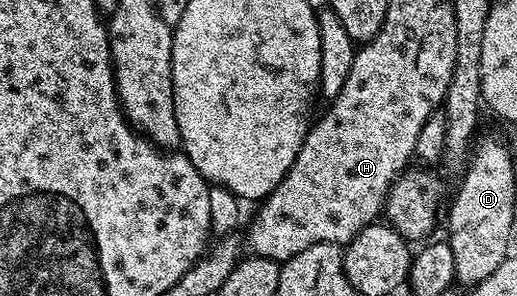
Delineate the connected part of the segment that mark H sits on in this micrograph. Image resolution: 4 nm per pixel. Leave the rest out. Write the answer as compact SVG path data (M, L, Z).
M381 31L376 32L374 39L370 42L360 45L355 51L355 59L349 68L349 76L345 80L341 92L328 105L331 107L328 108L327 115L320 122L318 119L308 129L307 139L304 140L299 154L295 157L291 171L283 177L281 184L277 184L277 188L272 194L262 199L260 206L263 207L260 208L259 215L256 216L255 223L251 226L250 253L261 258L272 258L273 261L282 264L297 252L301 252L318 242L346 244L351 239L356 238L366 226L372 225L378 219L375 217L378 214L380 217L384 213L387 205L387 195L391 193L392 186L395 185L400 175L406 171L403 169L407 166L407 157L410 159L414 155L417 136L421 136L421 128L425 128L425 120L429 120L429 116L436 113L444 105L444 98L453 72L454 64L452 64L451 58L435 58L435 62L431 62L431 70L411 70L411 66L407 66L407 58L403 58L403 70L399 70L399 66L395 66L395 58L391 58L391 50L387 50L387 38L382 35Z

